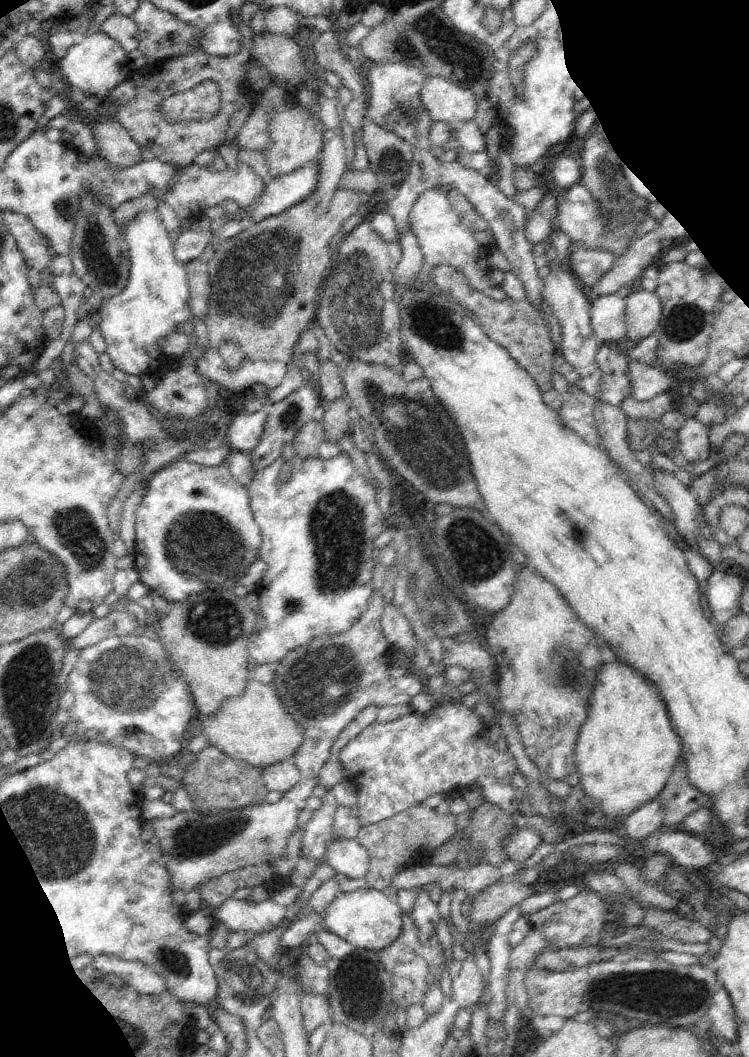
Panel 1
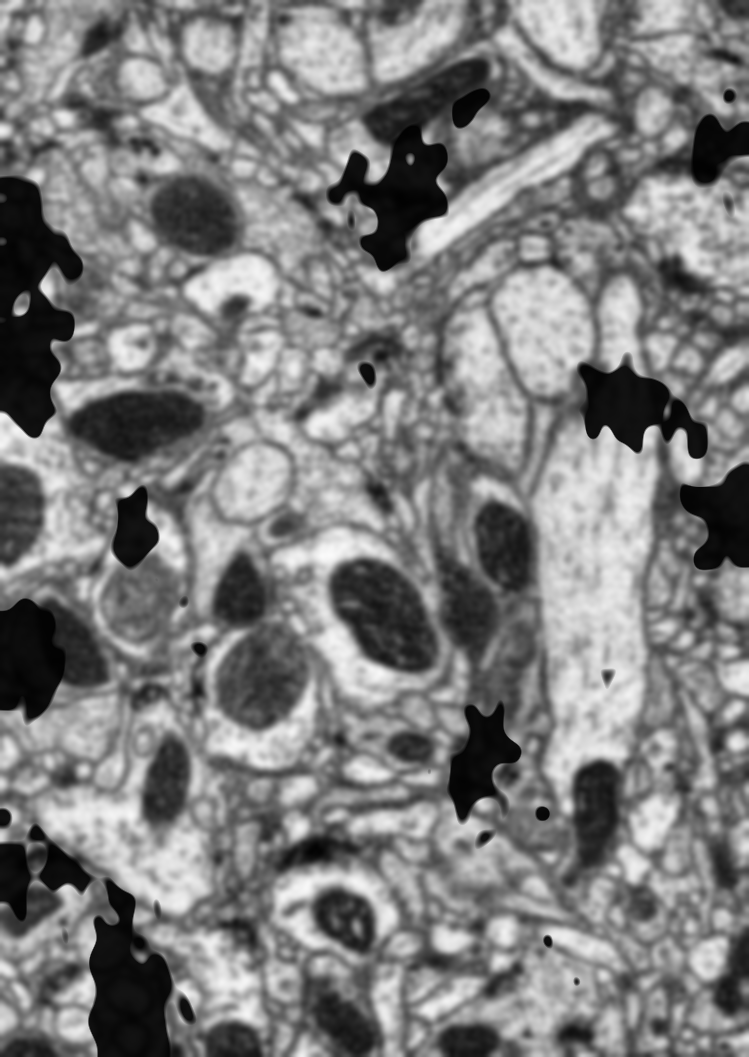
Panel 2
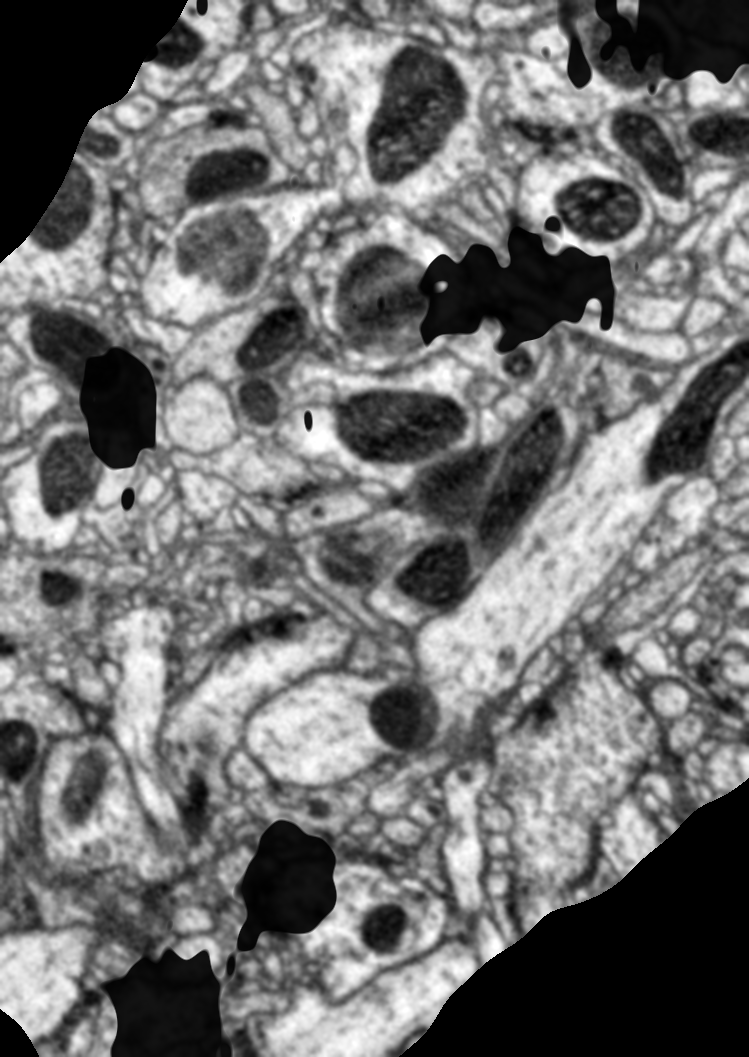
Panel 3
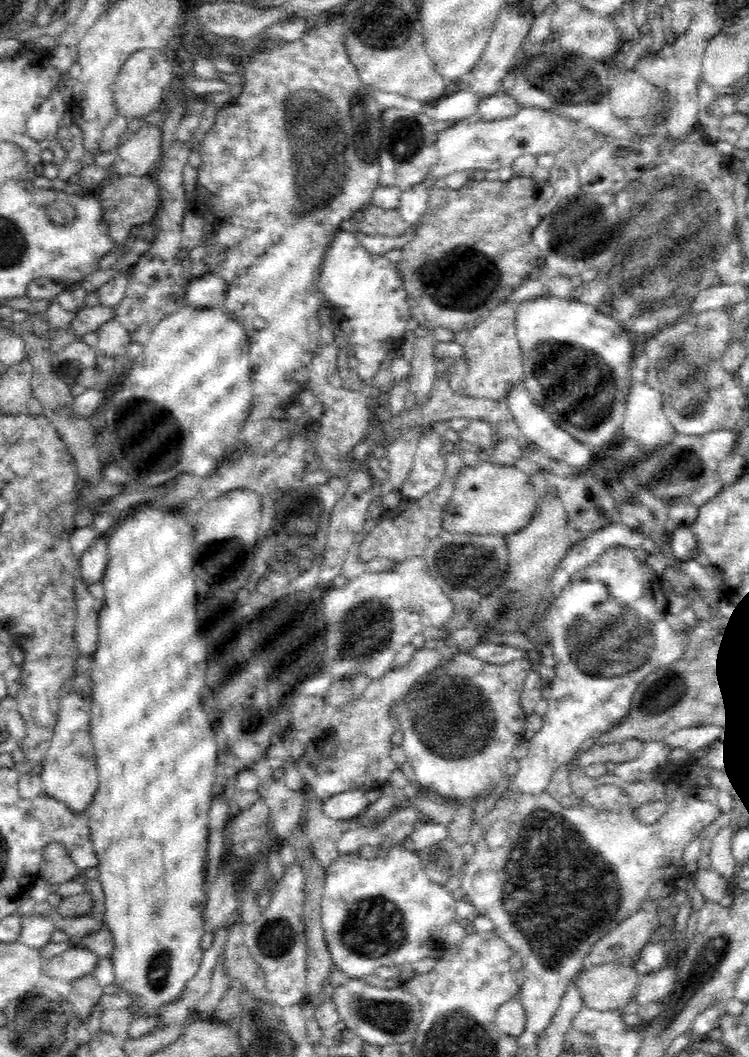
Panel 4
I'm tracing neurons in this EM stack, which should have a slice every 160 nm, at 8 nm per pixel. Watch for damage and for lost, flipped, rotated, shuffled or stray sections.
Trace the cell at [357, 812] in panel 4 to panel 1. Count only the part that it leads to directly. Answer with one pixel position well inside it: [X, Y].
[247, 430]

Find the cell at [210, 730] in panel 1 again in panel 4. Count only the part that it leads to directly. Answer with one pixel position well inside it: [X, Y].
[497, 501]

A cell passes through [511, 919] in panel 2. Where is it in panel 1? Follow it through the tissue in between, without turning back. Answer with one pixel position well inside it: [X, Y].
[192, 191]

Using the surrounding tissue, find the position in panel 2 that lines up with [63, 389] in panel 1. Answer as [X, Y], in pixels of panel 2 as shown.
[224, 897]

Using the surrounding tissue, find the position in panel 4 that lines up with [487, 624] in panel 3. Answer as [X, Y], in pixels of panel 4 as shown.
[160, 561]

